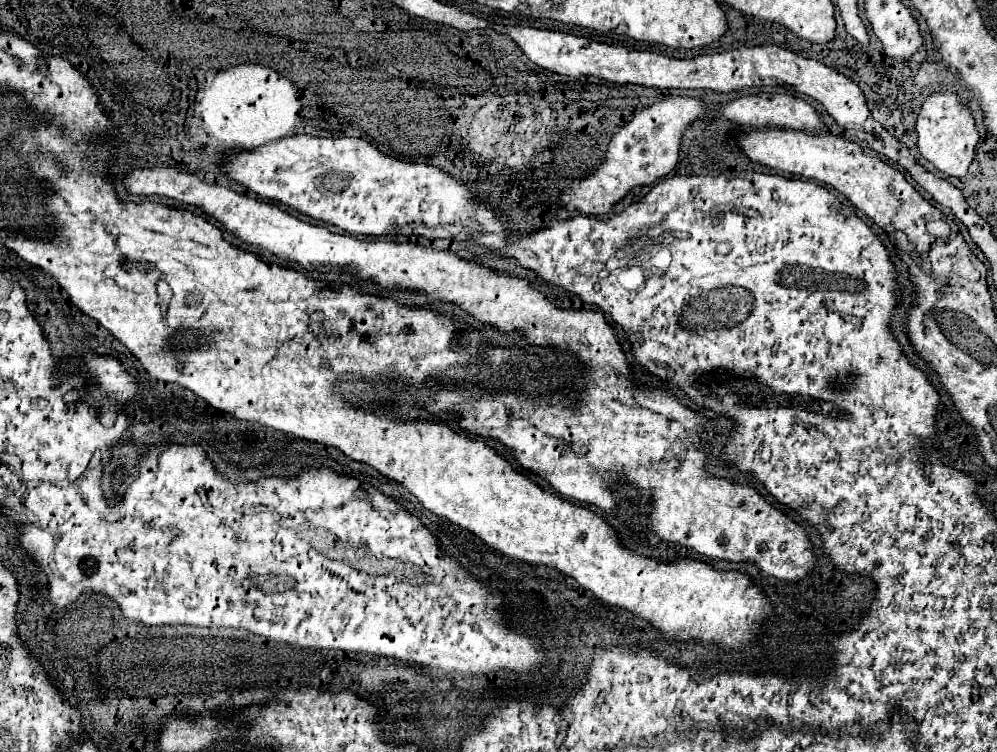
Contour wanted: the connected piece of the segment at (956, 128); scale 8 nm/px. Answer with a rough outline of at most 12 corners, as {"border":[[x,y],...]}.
{"border":[[932,93],[917,147],[934,167],[967,174],[980,135],[956,93]]}

